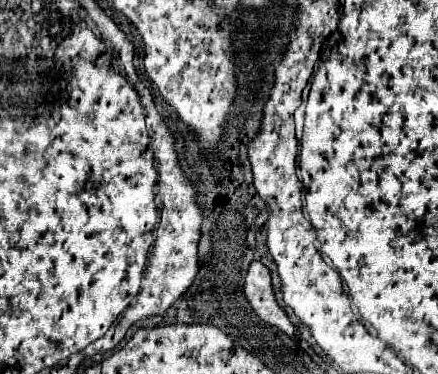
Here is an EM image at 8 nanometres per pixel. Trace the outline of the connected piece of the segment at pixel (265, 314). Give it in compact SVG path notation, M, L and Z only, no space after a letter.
M259 261L251 263L249 273L245 277L245 297L263 321L281 329L285 335L295 335L295 325L275 301L269 269Z

